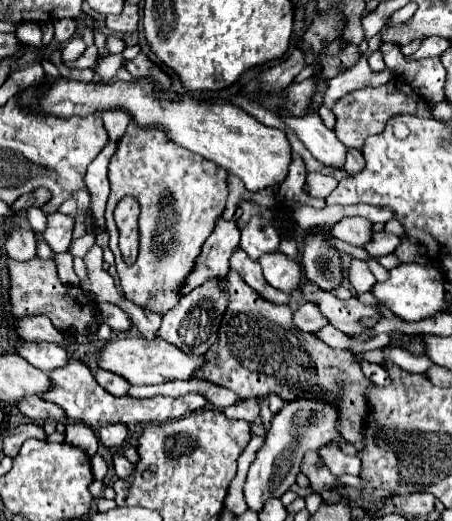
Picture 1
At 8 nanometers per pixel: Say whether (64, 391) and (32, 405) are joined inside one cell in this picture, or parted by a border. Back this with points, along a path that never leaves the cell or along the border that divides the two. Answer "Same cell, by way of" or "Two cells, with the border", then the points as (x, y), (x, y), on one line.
Two cells, with the border (40, 395), (47, 402), (60, 406), (60, 409), (63, 409), (64, 413), (68, 416), (69, 422)

